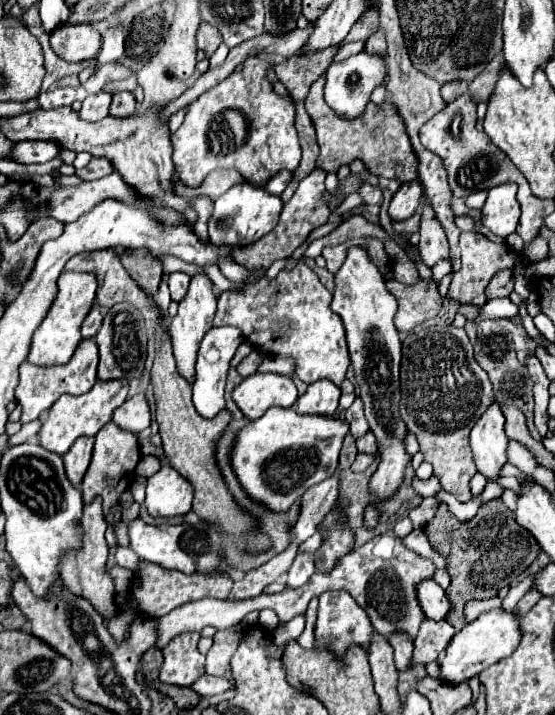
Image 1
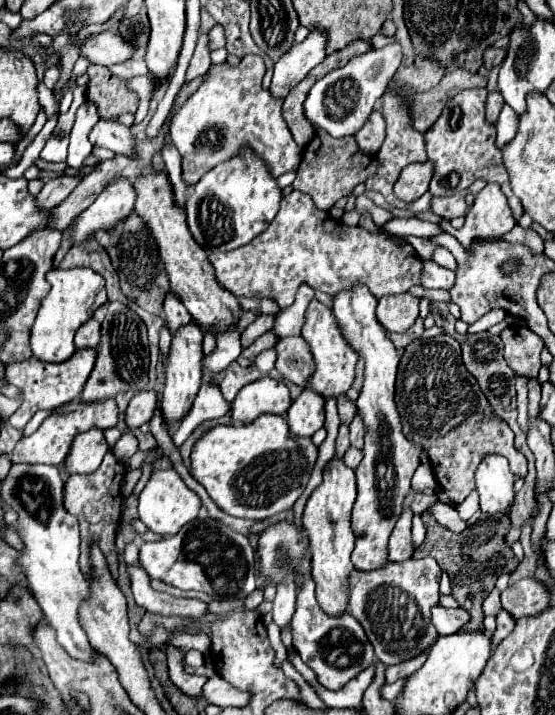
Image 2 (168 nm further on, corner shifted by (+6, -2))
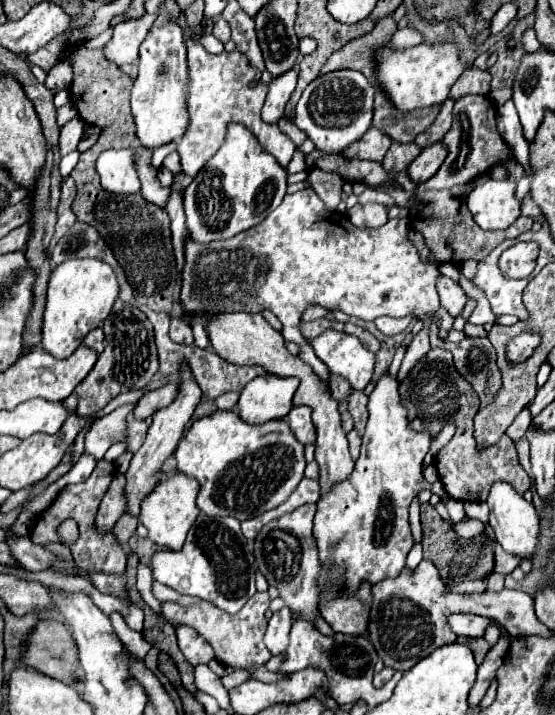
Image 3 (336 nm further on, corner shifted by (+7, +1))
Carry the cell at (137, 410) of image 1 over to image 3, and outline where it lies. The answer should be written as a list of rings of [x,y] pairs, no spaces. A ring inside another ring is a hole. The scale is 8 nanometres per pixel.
[[[170,382],[170,384],[162,386],[162,388],[156,388],[156,390],[146,392],[146,394],[138,400],[138,404],[134,406],[134,418],[146,420],[146,418],[152,416],[156,410],[168,406],[168,404],[174,400],[176,392],[178,392],[178,384],[176,384],[176,382]]]

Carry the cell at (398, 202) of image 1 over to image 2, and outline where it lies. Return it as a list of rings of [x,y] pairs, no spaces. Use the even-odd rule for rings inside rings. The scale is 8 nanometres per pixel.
[[[431,161],[407,165],[401,171],[399,181],[395,183],[395,195],[407,203],[415,201],[417,197],[421,197],[429,189],[431,177],[433,177],[433,163]]]

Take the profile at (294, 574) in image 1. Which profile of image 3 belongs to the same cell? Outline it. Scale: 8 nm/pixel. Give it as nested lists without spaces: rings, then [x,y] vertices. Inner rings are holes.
[[[284,606],[268,620],[268,630],[264,636],[264,642],[272,654],[280,654],[288,648],[288,634],[292,628],[290,610]]]

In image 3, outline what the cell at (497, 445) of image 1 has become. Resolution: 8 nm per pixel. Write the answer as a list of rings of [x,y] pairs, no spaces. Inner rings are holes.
[[[492,482],[490,486],[490,494],[486,500],[488,508],[490,508],[490,516],[488,516],[488,524],[494,528],[496,534],[496,542],[506,550],[512,552],[520,558],[532,558],[534,554],[534,546],[536,546],[536,536],[538,536],[538,516],[536,510],[530,502],[526,502],[508,482]]]

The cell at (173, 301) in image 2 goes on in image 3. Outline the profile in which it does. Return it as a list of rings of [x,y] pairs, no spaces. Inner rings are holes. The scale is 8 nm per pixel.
[[[172,318],[170,320],[170,338],[174,342],[184,342],[184,344],[192,344],[192,328],[184,318]]]

